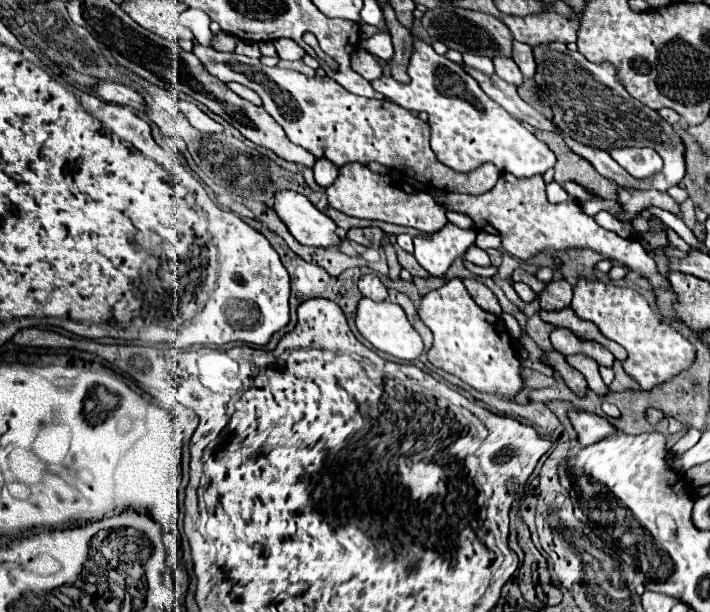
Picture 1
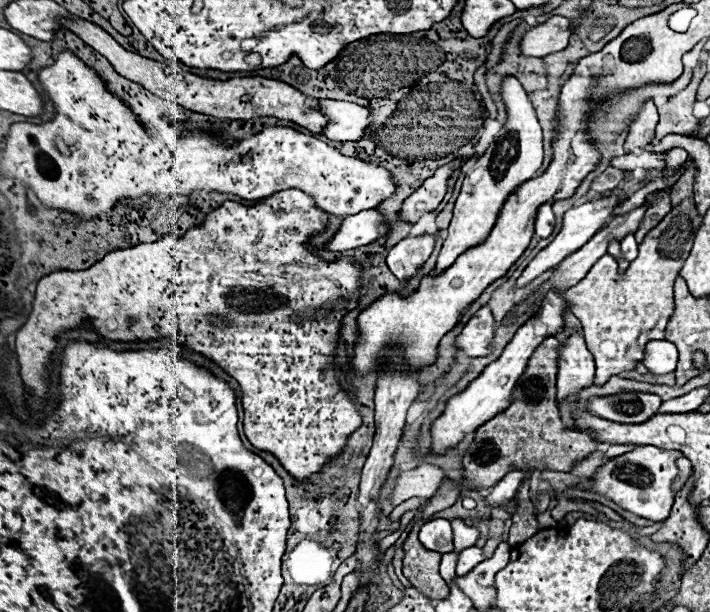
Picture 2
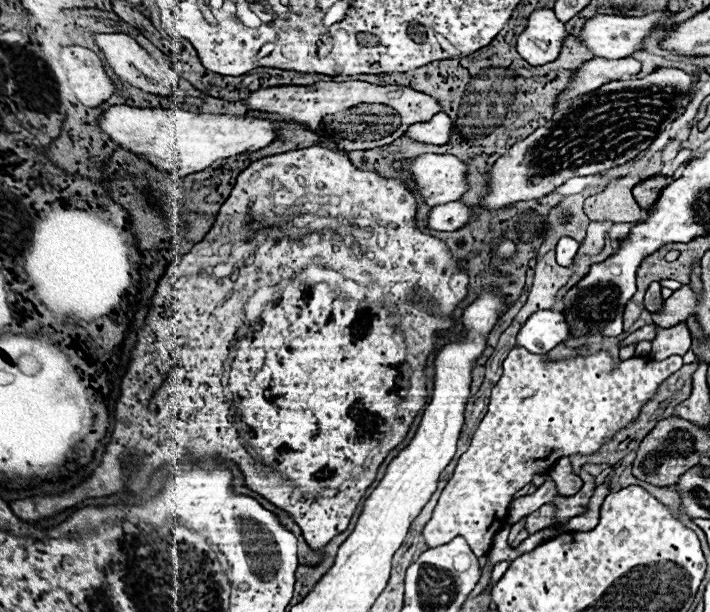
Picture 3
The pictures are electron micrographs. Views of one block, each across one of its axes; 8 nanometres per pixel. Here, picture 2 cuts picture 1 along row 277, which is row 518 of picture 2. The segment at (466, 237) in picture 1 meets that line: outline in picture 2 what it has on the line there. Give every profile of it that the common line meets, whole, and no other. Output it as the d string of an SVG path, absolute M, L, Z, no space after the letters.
M446 518L428 520L420 528L420 542L428 550L436 550L440 554L452 552L454 550L454 544L452 544L452 528L450 528L450 522Z

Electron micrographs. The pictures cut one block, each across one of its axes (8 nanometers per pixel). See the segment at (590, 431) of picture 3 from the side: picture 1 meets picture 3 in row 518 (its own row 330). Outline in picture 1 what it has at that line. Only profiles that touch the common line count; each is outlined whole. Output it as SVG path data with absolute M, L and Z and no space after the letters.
M452 278L438 290L428 292L418 306L420 320L432 330L434 344L428 350L428 362L448 374L458 376L472 388L488 394L512 396L522 388L520 358L512 350L512 338L498 316L478 308L460 278Z

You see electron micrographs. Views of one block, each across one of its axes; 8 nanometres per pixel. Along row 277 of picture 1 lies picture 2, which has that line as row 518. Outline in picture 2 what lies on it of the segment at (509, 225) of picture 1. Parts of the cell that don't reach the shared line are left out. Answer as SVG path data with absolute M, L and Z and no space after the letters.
M636 446L634 450L608 460L604 466L600 466L596 470L596 474L590 480L582 482L580 488L588 490L592 494L608 496L614 504L618 504L620 508L624 508L640 518L660 522L660 520L668 518L672 504L674 504L670 484L672 484L674 476L678 474L676 458L680 458L680 456L682 456L682 452L678 452L678 450L660 450L656 446Z

